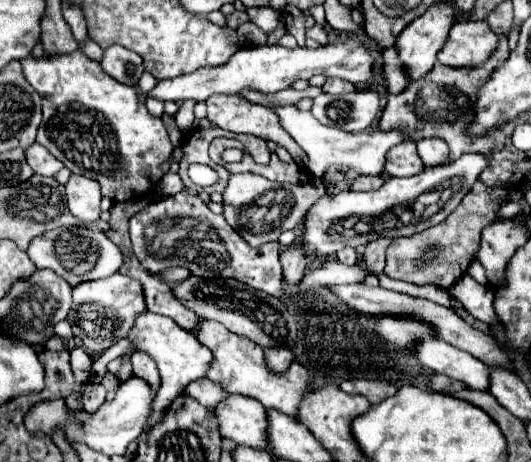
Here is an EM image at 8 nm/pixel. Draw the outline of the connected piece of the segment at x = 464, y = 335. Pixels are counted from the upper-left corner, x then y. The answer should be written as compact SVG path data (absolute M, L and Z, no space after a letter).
M347 284L347 286L335 286L331 288L349 308L363 312L363 314L377 314L377 316L393 316L393 318L407 318L407 320L417 320L421 324L427 324L441 340L447 340L449 344L453 344L455 348L461 348L469 354L473 354L475 358L487 362L487 364L497 364L503 368L509 368L509 358L507 354L491 340L491 336L483 334L481 330L469 326L465 320L461 320L453 308L445 308L439 306L431 300L425 298L415 298L415 296L407 296L401 292L393 292L393 290L385 290L385 288L373 288L367 284Z

